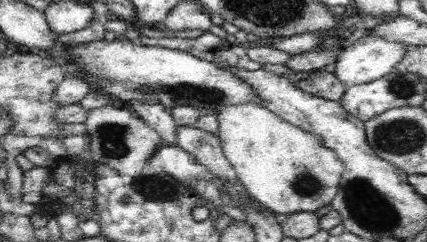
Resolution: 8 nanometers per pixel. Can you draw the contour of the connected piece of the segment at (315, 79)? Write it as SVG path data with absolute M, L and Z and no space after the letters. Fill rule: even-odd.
M265 64L262 66L291 80L299 89L305 90L305 93L325 98L327 101L339 101L347 91L347 85L337 77L335 72L323 69L312 72L295 71L287 64Z

